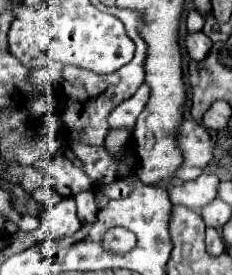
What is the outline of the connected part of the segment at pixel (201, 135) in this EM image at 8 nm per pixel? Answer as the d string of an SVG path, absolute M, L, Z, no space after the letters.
M187 121L181 127L183 129L179 129L179 145L185 161L177 175L183 181L193 181L203 175L205 167L213 161L213 139L209 131L195 121Z

